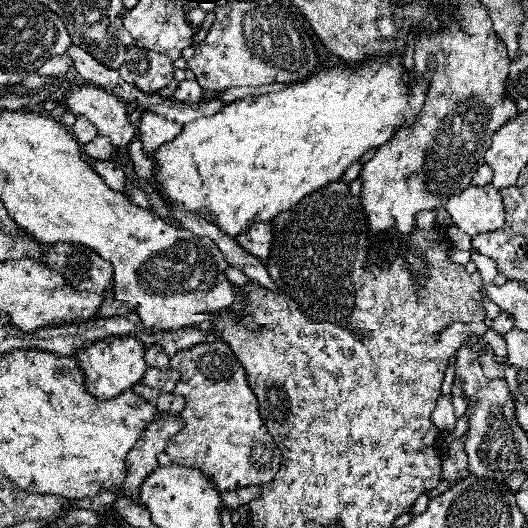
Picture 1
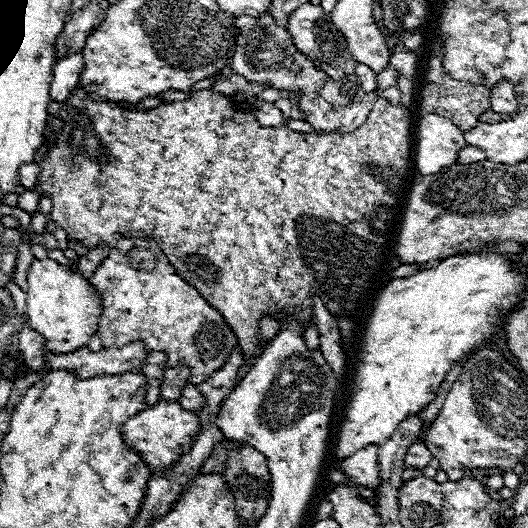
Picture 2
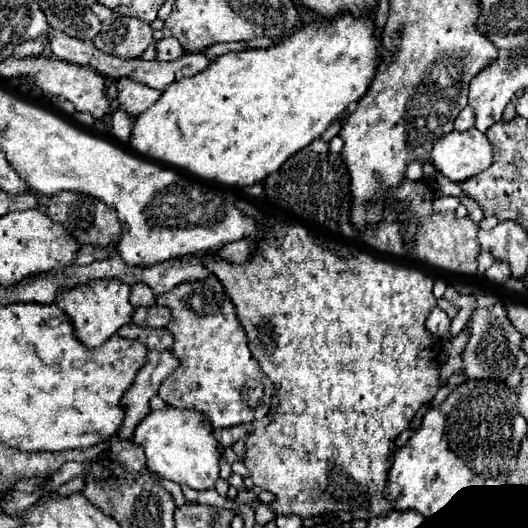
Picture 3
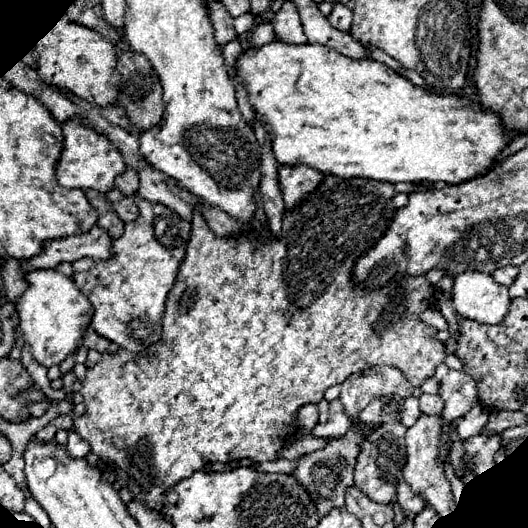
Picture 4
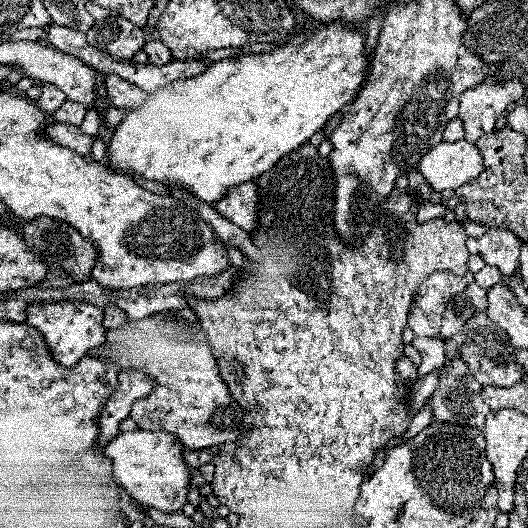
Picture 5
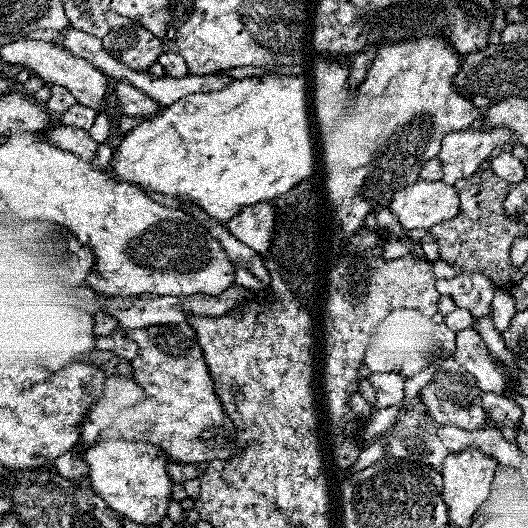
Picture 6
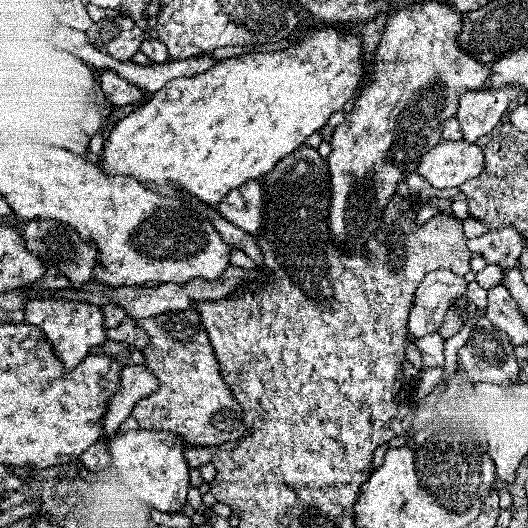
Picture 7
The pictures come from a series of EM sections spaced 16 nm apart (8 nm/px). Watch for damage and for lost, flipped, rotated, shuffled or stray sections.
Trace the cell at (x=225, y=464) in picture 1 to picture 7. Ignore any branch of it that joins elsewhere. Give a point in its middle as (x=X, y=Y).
(x=192, y=401)

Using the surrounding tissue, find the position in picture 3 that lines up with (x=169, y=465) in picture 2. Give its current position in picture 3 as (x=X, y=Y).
(x=70, y=292)

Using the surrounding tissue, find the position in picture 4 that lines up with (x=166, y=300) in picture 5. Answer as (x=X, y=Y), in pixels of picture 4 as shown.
(x=179, y=204)

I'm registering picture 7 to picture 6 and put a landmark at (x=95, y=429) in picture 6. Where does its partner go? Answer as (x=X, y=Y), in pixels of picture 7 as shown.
(x=114, y=421)

